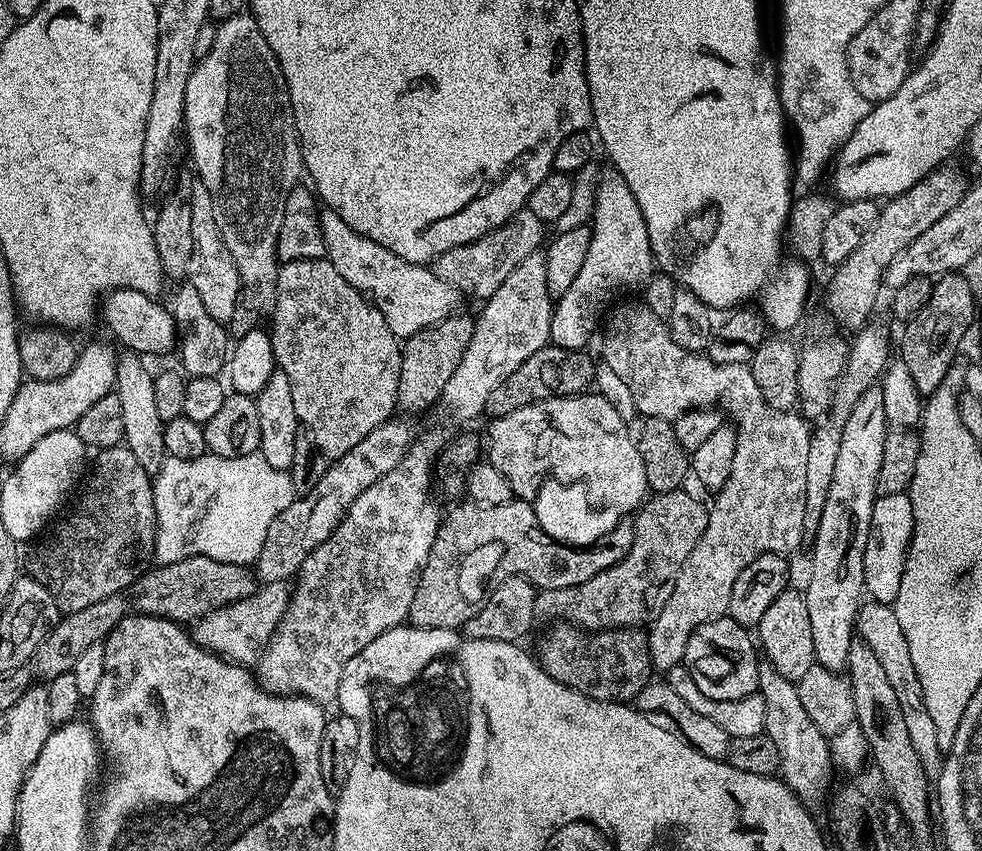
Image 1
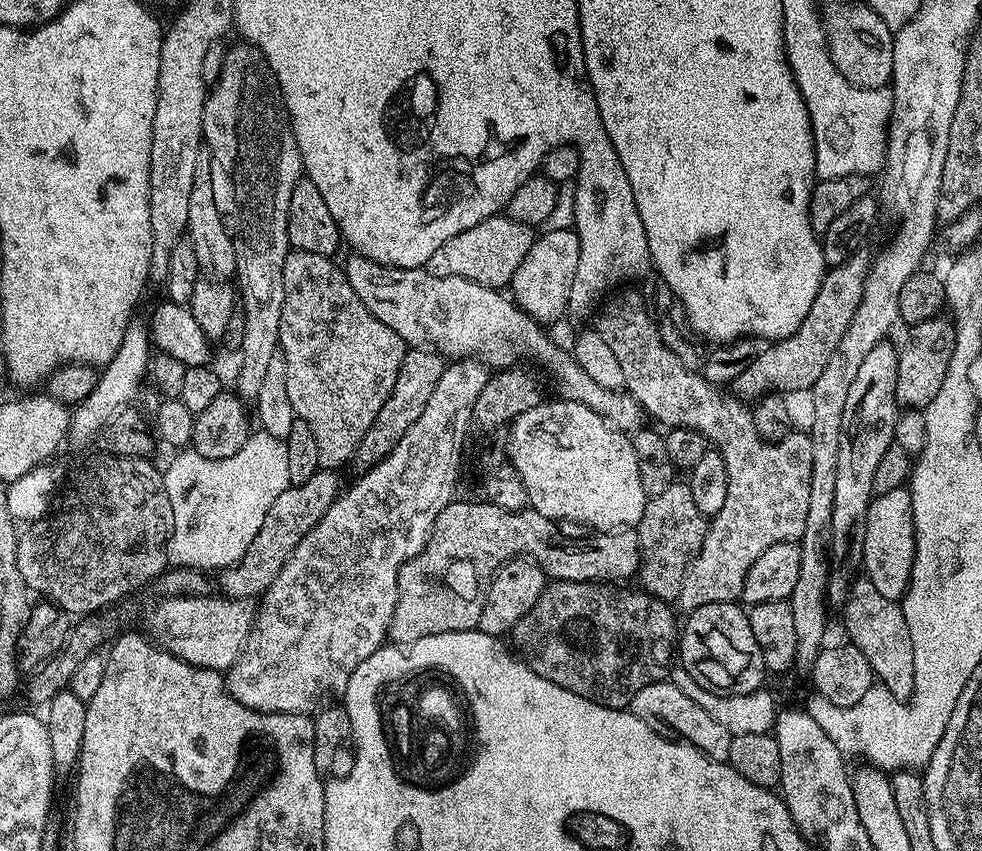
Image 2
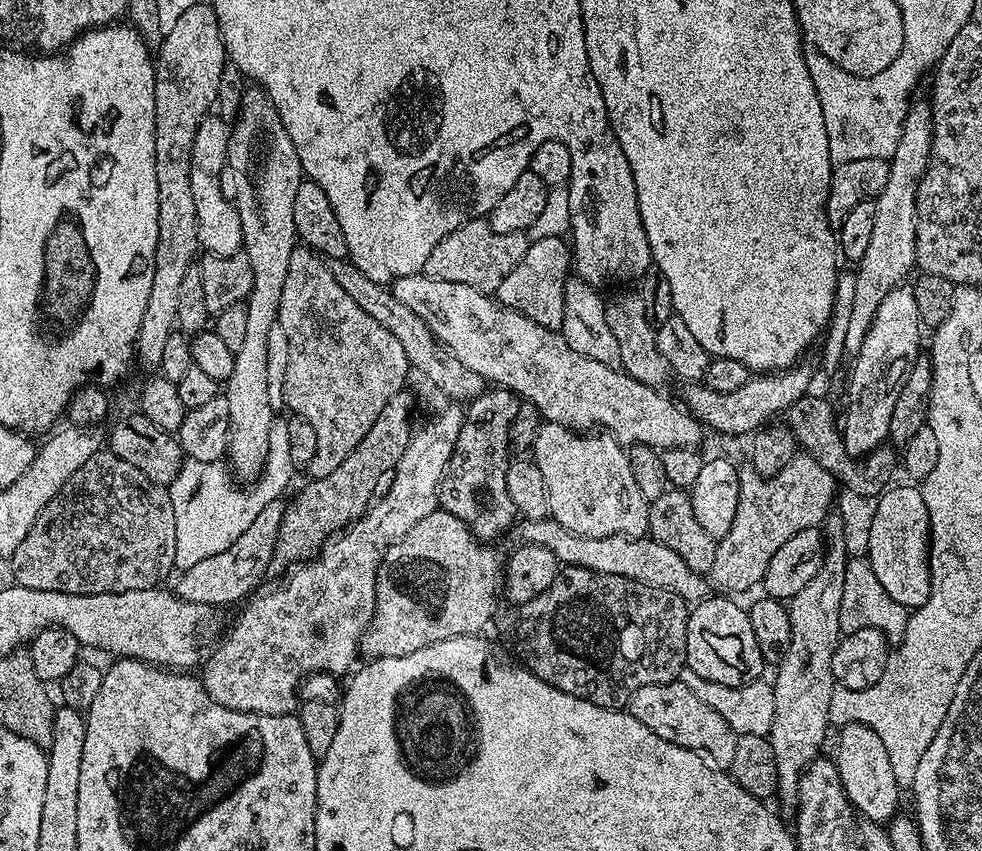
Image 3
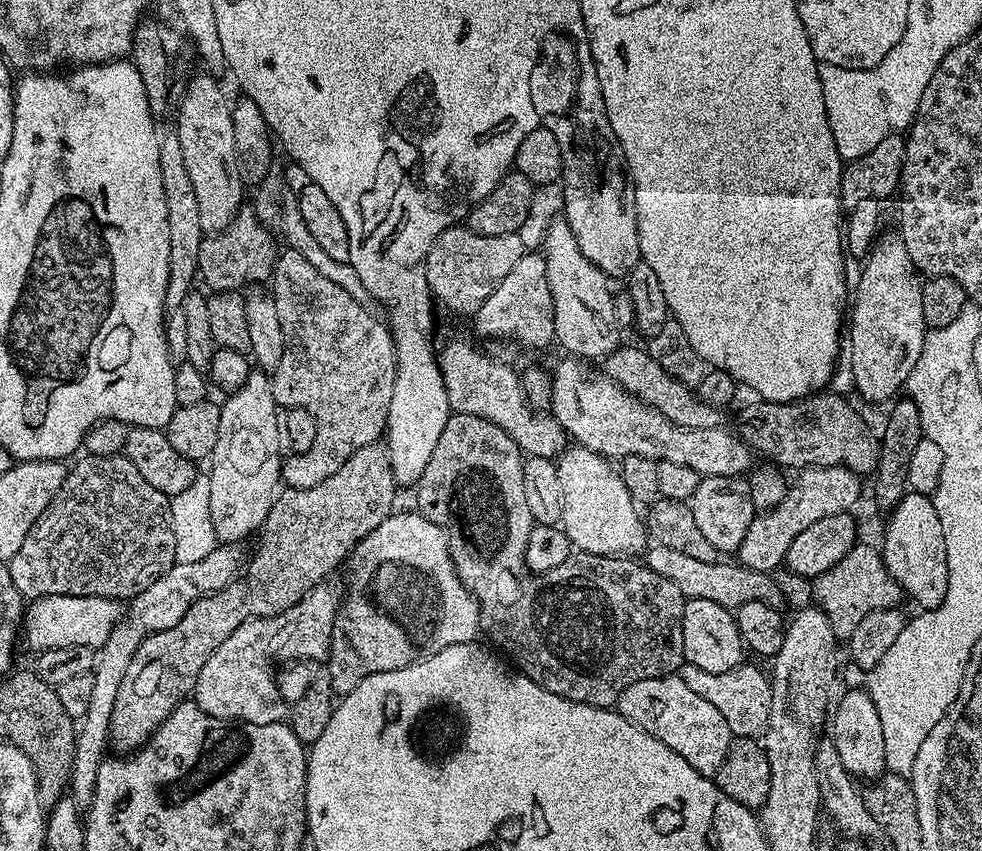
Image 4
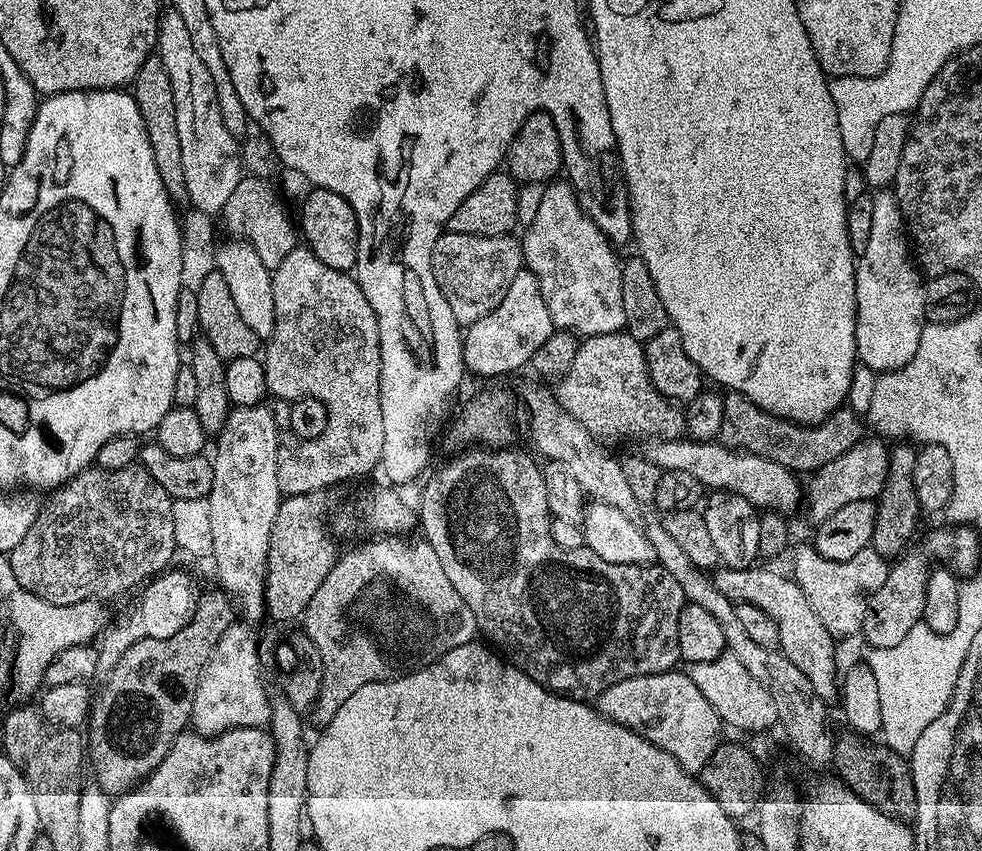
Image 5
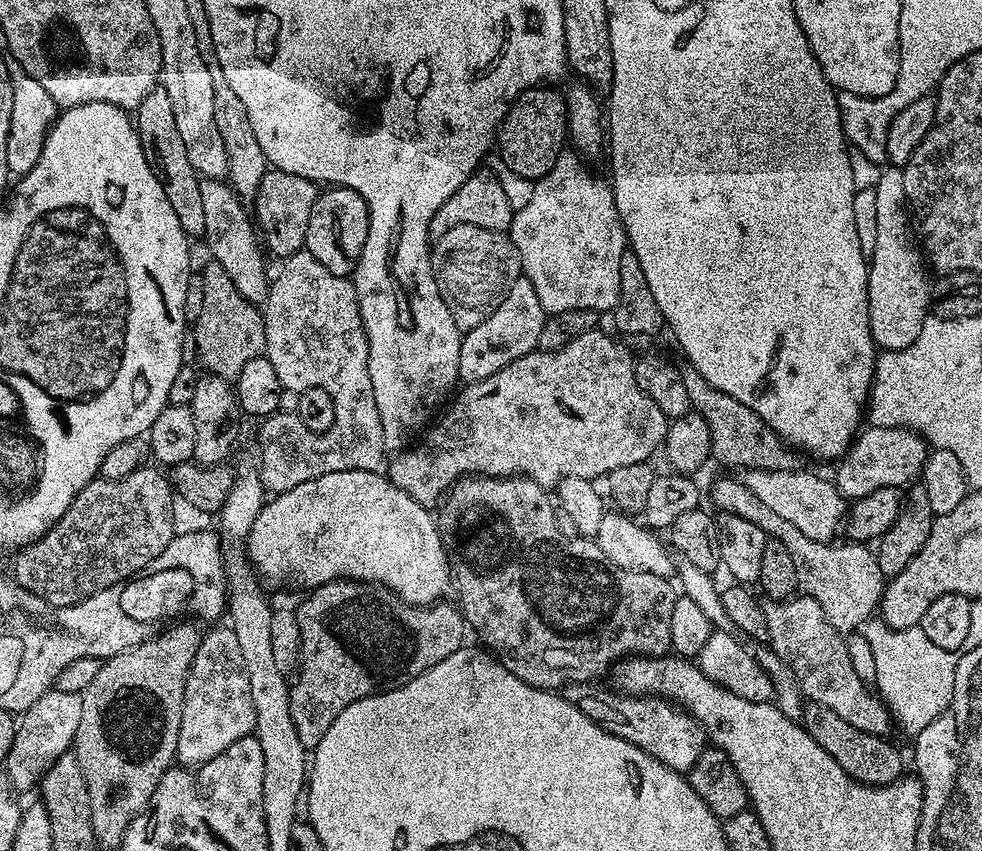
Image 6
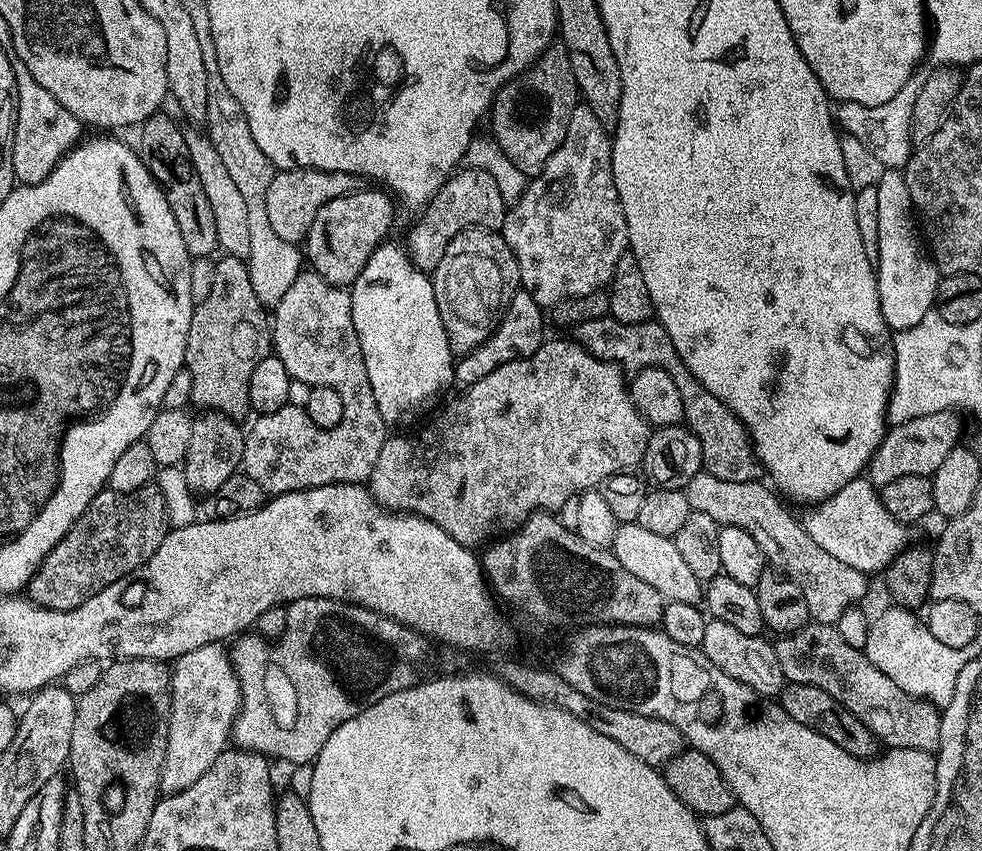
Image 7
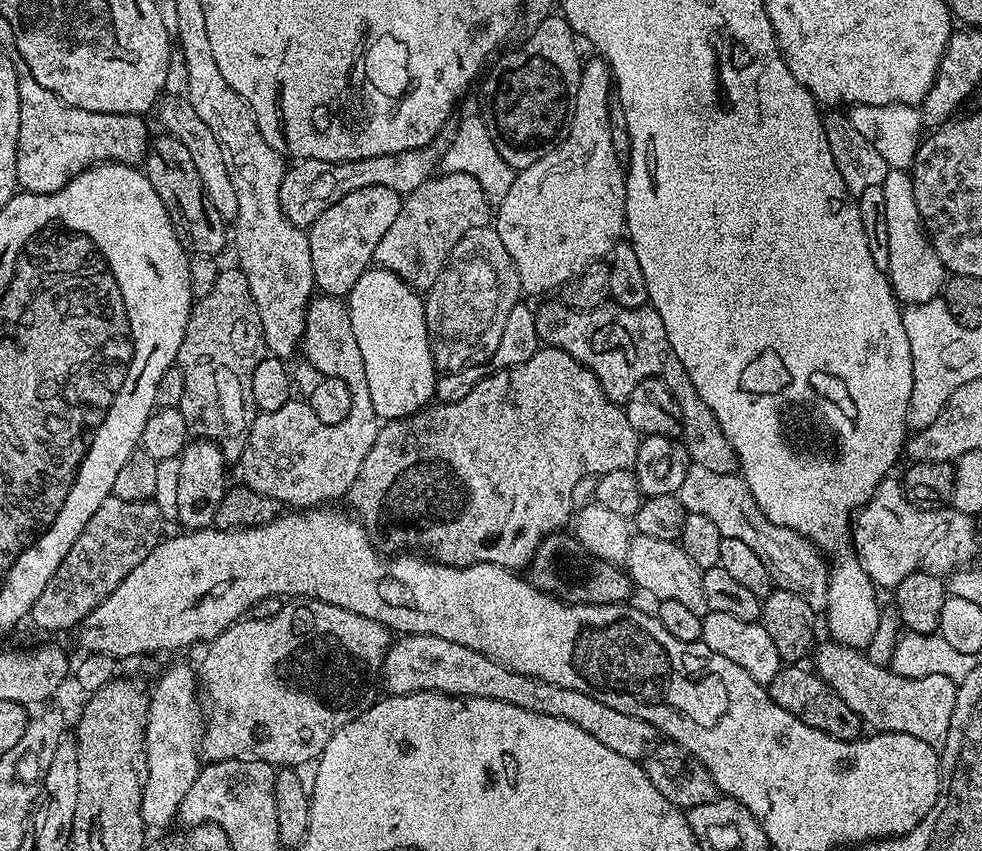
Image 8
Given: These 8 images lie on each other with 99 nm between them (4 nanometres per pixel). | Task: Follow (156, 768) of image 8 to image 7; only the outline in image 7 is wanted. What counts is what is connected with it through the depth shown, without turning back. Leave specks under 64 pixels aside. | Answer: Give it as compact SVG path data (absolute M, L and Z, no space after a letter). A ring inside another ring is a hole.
M223 643L198 646L198 650L190 650L190 654L182 654L171 665L172 701L170 702L170 722L168 723L168 741L166 742L166 758L162 762L160 775L160 791L181 792L186 786L194 786L210 766L214 766L214 758L229 747L232 723L240 713L240 683L232 665L229 649Z

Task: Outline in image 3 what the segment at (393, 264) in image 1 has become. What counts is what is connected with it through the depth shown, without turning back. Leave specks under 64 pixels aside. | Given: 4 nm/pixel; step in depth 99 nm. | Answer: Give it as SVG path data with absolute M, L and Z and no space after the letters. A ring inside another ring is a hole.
M423 274L395 281L390 291L407 309L422 318L436 339L462 362L462 366L481 375L489 385L509 388L517 396L533 403L547 423L564 424L573 430L603 430L625 446L645 444L657 450L701 447L701 421L667 400L663 391L638 382L620 368L594 362L594 358L586 358L586 354L570 350L566 338L557 329L538 326L538 322L504 307L489 293L474 290L474 286L462 286L462 282L442 282Z

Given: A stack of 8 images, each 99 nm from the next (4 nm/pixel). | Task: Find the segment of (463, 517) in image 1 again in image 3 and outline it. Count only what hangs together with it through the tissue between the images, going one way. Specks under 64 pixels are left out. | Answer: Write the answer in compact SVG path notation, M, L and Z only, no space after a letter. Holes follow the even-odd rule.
M437 510L430 513L418 526L391 544L380 561L376 575L376 612L370 626L360 639L359 655L368 660L378 658L402 658L402 654L414 654L434 642L446 642L446 638L478 636L492 620L492 607L498 594L498 570L496 574L495 547L481 542L454 514ZM545 518L533 520L527 525L523 539L529 544L548 547L561 565L570 568L585 568L598 574L625 576L646 586L665 588L684 599L685 604L695 606L710 595L710 580L707 575L690 570L674 550L662 546L647 535L607 536L606 538L586 538L568 532L558 521Z

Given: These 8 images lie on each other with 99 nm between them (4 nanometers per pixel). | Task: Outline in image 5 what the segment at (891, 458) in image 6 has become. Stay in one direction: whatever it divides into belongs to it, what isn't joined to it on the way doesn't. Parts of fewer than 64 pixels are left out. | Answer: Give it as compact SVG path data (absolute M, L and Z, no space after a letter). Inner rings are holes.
M865 438L856 444L842 458L834 458L834 462L826 462L818 471L811 473L809 484L806 484L806 508L813 525L820 525L836 510L848 502L859 502L863 499L875 501L880 495L888 473L889 445L883 439Z

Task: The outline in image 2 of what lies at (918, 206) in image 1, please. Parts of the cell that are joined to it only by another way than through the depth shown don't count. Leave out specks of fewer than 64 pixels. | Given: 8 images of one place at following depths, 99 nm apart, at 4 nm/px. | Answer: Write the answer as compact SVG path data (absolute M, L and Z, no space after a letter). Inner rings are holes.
M867 251L855 252L846 262L829 267L824 281L810 306L810 314L802 320L802 326L784 340L769 343L765 350L757 351L754 362L742 374L738 374L734 385L737 397L748 402L756 402L761 396L769 394L789 394L788 392L807 393L818 382L822 370L826 370L834 350L842 342L842 337L850 327L858 304L862 302L862 292L870 267Z

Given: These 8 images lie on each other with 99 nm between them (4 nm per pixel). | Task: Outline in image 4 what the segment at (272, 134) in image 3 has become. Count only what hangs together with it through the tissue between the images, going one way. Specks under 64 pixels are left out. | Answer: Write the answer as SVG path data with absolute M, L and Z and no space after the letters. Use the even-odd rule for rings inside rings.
M253 370L251 374L246 378L246 382L241 388L231 393L227 397L228 401L223 401L220 404L220 417L218 418L218 442L214 442L214 450L210 457L209 466L206 469L206 475L210 482L210 518L212 519L212 525L216 531L217 541L223 542L225 545L239 545L240 540L244 540L248 535L259 533L264 527L266 518L270 514L270 506L274 506L278 493L282 488L282 455L280 456L280 444L282 448L282 437L278 434L278 418L281 413L276 409L276 400L278 400L277 393L272 391L272 382L269 373L259 370Z

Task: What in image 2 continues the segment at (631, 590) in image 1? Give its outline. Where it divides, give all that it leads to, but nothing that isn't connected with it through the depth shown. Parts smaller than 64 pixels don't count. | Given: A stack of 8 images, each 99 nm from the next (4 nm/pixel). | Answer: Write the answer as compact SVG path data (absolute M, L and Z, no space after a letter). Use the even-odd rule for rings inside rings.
M677 482L666 486L662 494L654 494L644 501L642 518L638 525L640 534L639 587L657 596L660 600L675 601L680 595L680 587L692 560L700 553L706 534L709 517L698 510L694 494L690 494L687 482Z

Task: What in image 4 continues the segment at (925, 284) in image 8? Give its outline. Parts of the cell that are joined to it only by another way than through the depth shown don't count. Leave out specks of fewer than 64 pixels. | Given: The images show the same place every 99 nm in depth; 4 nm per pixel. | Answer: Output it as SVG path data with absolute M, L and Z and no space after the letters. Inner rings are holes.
M896 234L881 235L863 264L860 281L854 284L856 301L850 304L852 325L846 328L847 343L852 343L852 376L862 399L891 401L897 395L895 392L907 385L910 370L914 370L918 354L922 354L926 331L922 318L922 276Z

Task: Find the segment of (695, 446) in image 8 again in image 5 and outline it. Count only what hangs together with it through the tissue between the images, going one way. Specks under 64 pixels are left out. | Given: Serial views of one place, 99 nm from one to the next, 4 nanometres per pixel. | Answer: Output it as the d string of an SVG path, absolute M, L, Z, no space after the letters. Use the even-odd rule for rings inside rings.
M728 392L724 396L722 430L718 440L728 448L735 448L737 452L749 452L762 458L770 458L770 462L778 462L778 466L786 466L791 472L811 474L826 466L826 462L842 458L846 450L865 439L865 421L861 417L860 421L850 408L840 408L820 424L795 424L792 420L762 410L741 392Z

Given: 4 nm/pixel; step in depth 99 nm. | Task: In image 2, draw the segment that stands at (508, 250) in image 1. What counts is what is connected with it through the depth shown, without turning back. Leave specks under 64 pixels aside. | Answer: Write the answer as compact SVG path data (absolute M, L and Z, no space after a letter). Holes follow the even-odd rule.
M497 214L478 222L478 226L470 226L470 230L462 230L462 234L454 234L450 242L434 250L426 267L436 276L457 276L500 290L511 285L512 275L522 266L522 258L526 258L533 239L534 232L529 225L507 214Z

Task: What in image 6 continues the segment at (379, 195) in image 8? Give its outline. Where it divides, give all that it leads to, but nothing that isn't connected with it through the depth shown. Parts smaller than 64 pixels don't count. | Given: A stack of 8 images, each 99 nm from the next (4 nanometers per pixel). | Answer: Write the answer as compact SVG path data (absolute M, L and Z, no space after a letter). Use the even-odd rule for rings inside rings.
M329 187L316 197L310 210L310 226L306 226L304 248L330 274L351 277L358 266L362 246L366 246L366 234L370 226L370 214L362 194L349 188Z

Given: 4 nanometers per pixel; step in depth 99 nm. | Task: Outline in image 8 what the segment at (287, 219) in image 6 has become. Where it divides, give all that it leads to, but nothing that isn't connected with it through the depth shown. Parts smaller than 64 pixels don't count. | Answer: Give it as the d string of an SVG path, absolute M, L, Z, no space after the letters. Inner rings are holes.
M441 134L424 148L415 148L393 156L379 156L369 160L295 161L285 171L282 178L280 187L282 212L294 226L307 230L312 227L318 214L322 214L322 210L330 210L330 206L334 206L334 202L342 202L342 198L346 198L346 194L354 194L354 190L362 190L366 186L390 186L390 190L401 194L418 190L418 186L422 186L422 182L432 179L449 146L449 141L447 135Z

